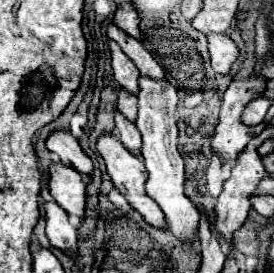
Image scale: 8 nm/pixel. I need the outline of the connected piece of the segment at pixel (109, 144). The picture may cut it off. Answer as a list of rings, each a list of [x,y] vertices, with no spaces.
[[[108,133],[108,135],[102,135],[98,139],[98,145],[96,145],[96,151],[100,153],[100,157],[106,161],[106,169],[108,169],[108,175],[114,183],[114,187],[126,197],[126,201],[144,217],[146,223],[150,223],[152,227],[156,229],[166,229],[166,219],[162,217],[162,211],[158,209],[158,205],[154,205],[154,201],[150,201],[150,195],[146,193],[146,181],[148,181],[148,171],[144,167],[144,163],[134,157],[122,143],[116,135]]]

